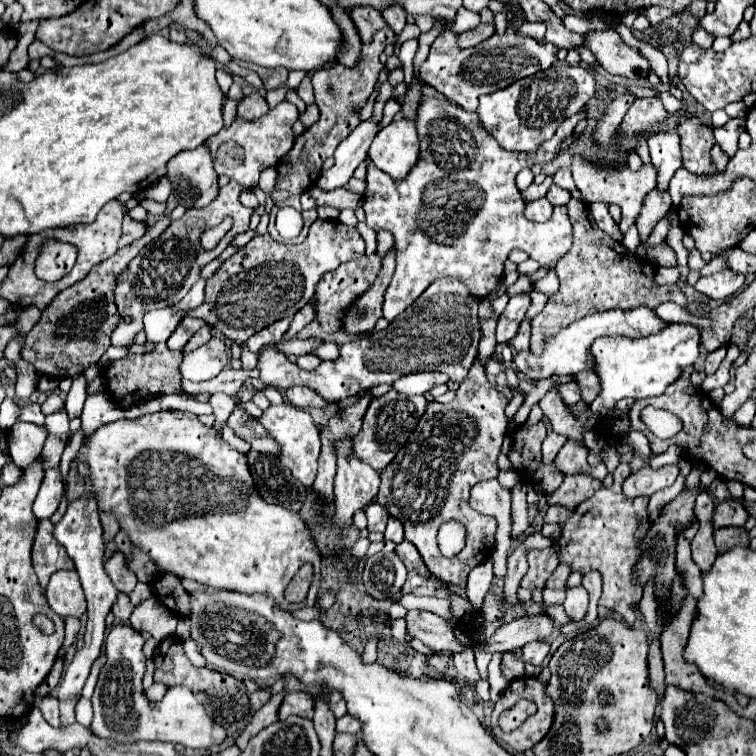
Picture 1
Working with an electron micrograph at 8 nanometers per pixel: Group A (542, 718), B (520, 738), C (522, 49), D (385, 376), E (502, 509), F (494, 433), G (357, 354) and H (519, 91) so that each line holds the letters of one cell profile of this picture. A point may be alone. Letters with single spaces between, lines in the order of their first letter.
A B
C
D G
E
F
H

